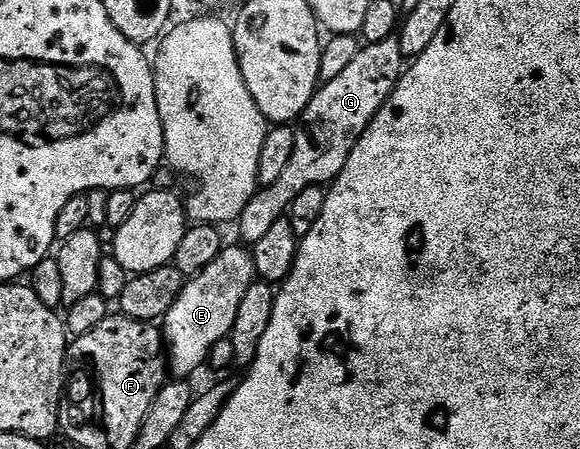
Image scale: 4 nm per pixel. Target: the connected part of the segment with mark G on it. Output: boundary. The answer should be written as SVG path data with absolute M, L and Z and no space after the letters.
M392 36L380 42L364 45L357 52L353 64L348 64L342 70L341 76L320 85L319 89L315 91L313 100L309 100L302 118L298 119L295 126L293 157L290 158L288 166L281 171L281 177L277 180L277 184L269 184L256 190L255 195L249 200L249 204L245 204L245 212L241 212L237 229L239 229L240 236L244 238L240 238L244 243L254 244L257 240L261 240L261 236L265 236L265 232L269 232L269 228L273 228L273 224L277 224L277 220L286 215L287 211L291 209L293 200L300 192L305 192L305 188L326 187L335 181L341 168L345 168L345 160L349 160L349 152L353 152L357 140L361 140L365 128L369 128L373 116L377 116L377 112L383 107L385 100L389 100L393 88L403 77L404 69L405 59L401 52L401 44L398 37Z

